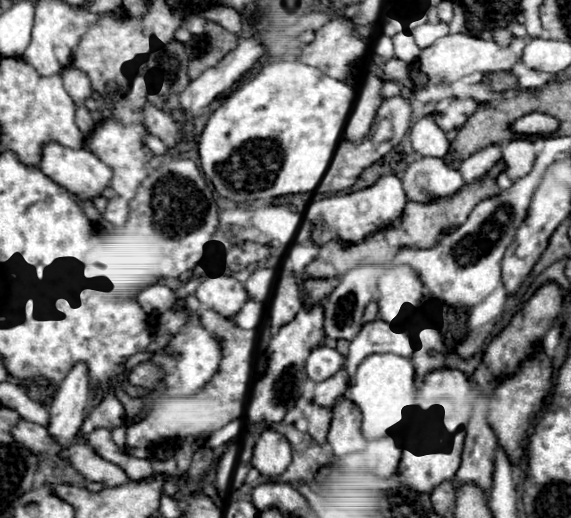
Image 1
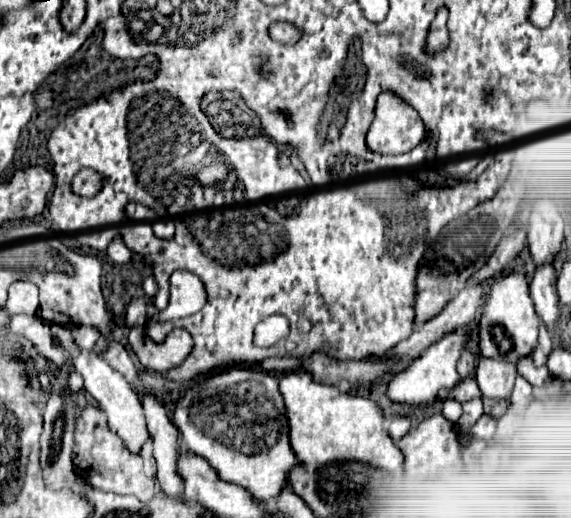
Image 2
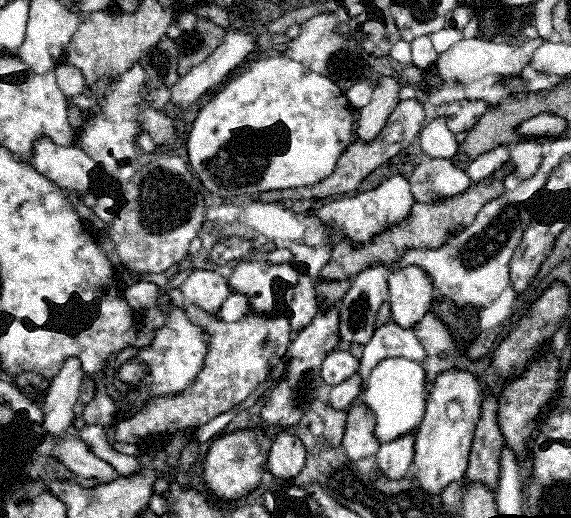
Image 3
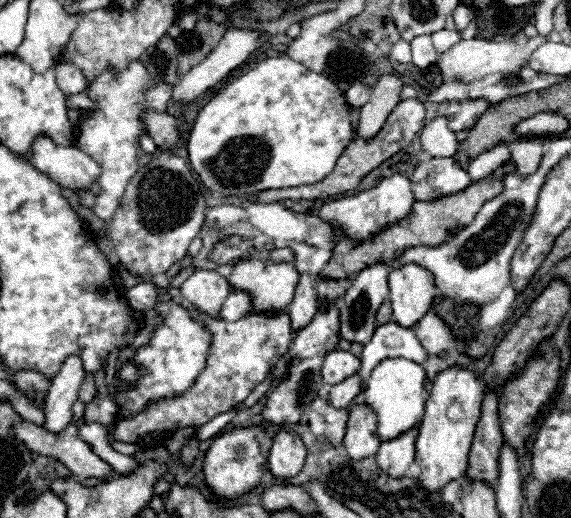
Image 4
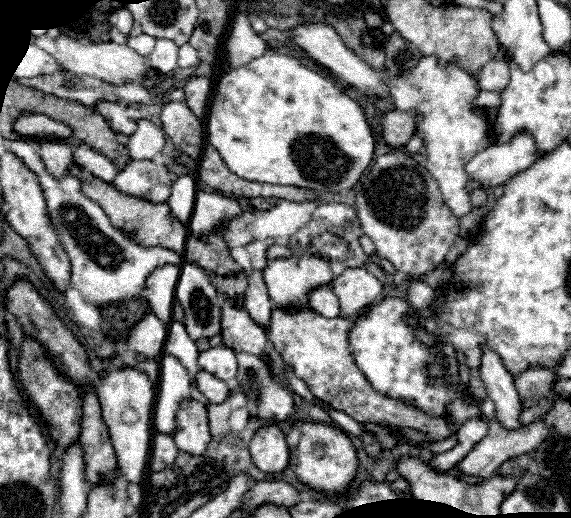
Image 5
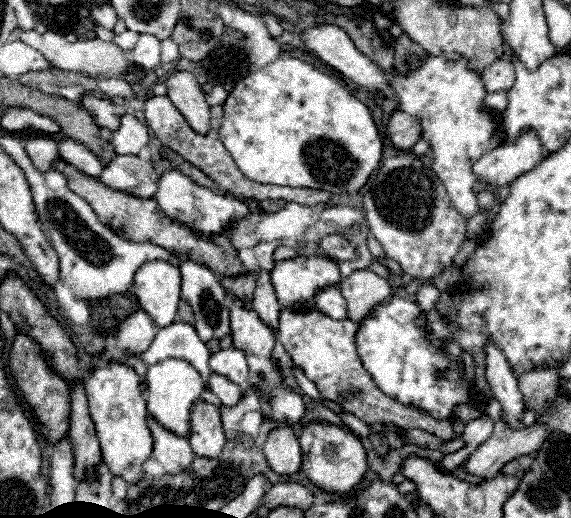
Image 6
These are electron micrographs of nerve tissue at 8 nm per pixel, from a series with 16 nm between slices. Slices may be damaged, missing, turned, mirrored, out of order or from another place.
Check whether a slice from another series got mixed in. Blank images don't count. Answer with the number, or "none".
2

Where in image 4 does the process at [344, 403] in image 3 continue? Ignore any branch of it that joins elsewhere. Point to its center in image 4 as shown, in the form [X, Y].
[341, 395]

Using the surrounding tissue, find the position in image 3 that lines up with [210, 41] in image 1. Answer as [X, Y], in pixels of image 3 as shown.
[199, 38]

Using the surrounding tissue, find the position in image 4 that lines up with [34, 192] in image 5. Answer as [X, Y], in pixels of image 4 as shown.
[549, 189]

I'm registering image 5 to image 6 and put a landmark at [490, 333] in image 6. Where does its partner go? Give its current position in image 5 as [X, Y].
[483, 331]

